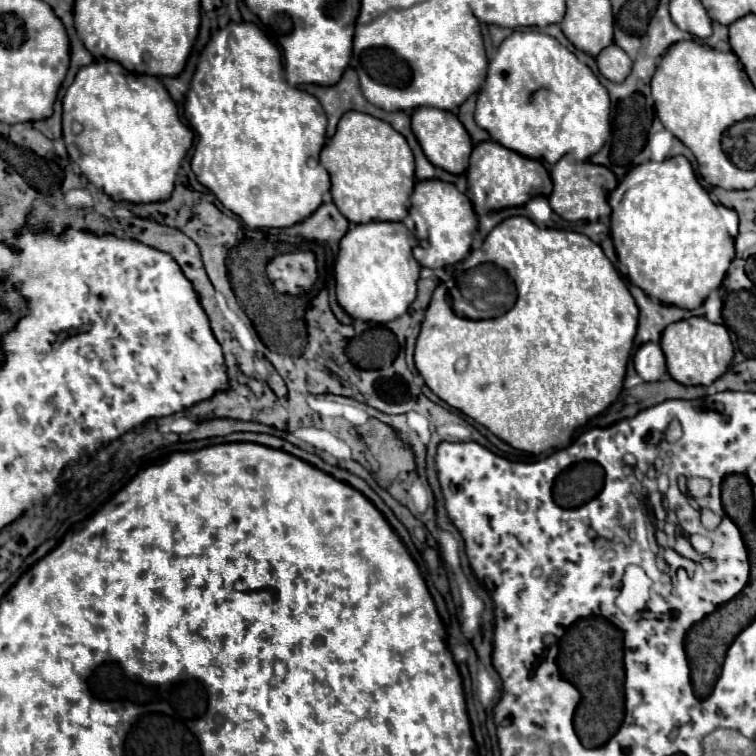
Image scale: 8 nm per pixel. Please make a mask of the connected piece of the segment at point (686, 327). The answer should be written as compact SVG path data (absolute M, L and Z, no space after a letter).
M691 317L671 323L663 331L661 349L667 357L669 375L683 385L711 385L727 371L733 359L733 343L729 331L725 329L725 325L711 323L705 317Z

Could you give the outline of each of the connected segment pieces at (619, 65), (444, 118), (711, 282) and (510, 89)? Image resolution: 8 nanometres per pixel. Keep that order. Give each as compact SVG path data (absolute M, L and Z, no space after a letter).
M609 45L607 49L603 49L597 55L597 65L599 71L615 83L621 83L629 73L631 73L631 59L627 57L627 53L623 49L619 49L619 45Z
M421 107L411 115L411 127L413 127L413 133L415 133L425 157L435 167L441 167L453 175L461 175L467 171L467 161L469 161L473 143L471 143L469 133L465 131L463 123L451 111L443 111L443 109L435 109L435 107Z
M679 155L679 157L673 157L673 159L665 159L661 163L655 163L655 161L649 161L649 163L643 163L643 165L637 165L635 169L631 169L625 179L617 185L617 189L609 195L609 205L613 209L611 213L611 237L613 237L613 245L615 245L615 251L617 251L617 257L623 265L627 265L629 269L629 281L633 285L639 285L649 297L653 299L659 299L667 305L675 305L675 307L681 307L681 309L697 309L703 305L703 301L707 299L707 295L717 289L721 283L723 283L723 277L729 269L729 263L733 261L735 257L735 237L738 235L739 217L737 213L728 209L723 205L718 205L711 201L709 193L699 185L695 173L693 173L693 167L689 163L687 157Z
M523 29L513 31L491 59L487 81L477 97L475 123L503 147L553 165L563 155L571 155L575 161L587 161L591 155L595 155L605 145L611 131L609 111L609 93L585 63L581 63L555 37L541 31Z

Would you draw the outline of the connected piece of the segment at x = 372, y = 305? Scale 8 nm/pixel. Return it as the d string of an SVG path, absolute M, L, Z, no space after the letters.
M367 223L367 225L351 225L347 235L341 239L339 255L335 263L335 291L339 305L353 317L371 323L389 323L407 313L409 305L417 295L417 279L421 265L411 255L413 239L409 229L403 223Z

